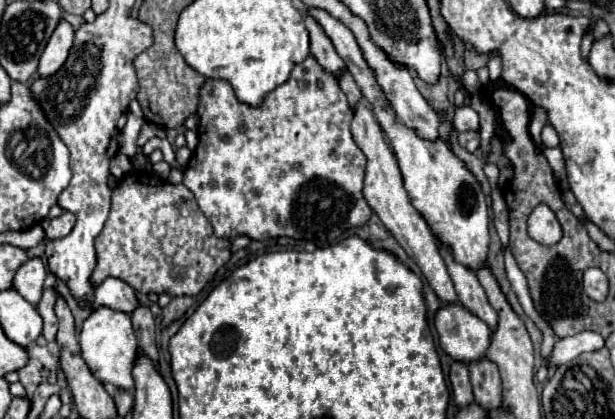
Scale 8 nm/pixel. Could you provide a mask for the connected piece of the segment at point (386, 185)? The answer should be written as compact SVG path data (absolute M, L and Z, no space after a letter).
M358 102L354 108L354 118L352 118L350 130L352 130L354 142L360 146L360 150L368 158L366 178L364 178L364 198L368 200L370 208L378 214L382 224L394 234L394 238L400 242L400 246L406 250L406 254L416 260L416 264L420 266L422 274L426 276L426 280L432 286L432 290L436 292L436 296L442 302L444 300L458 300L458 296L454 292L454 284L446 272L446 264L438 252L434 234L432 234L428 222L424 220L424 216L412 206L410 196L404 188L404 180L402 180L402 174L398 168L398 160L396 160L394 152L390 150L388 142L384 140L382 128L376 122L376 116L372 116L372 110L366 108L362 102Z

